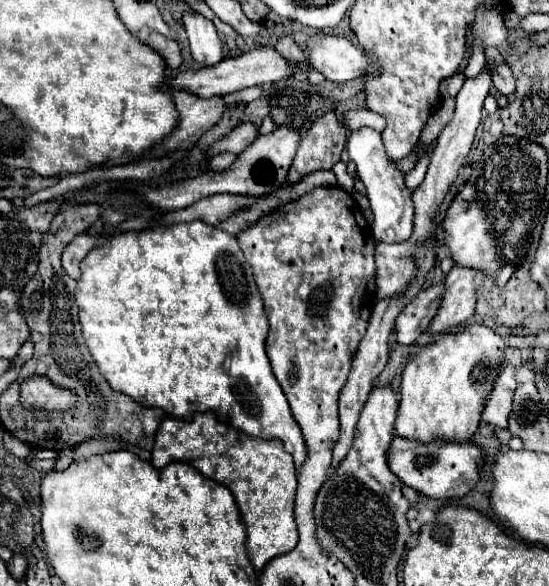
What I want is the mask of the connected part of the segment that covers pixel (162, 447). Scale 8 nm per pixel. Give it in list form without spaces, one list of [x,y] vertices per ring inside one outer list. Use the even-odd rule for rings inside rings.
[[[196,412],[186,424],[180,418],[166,418],[160,424],[150,462],[156,468],[170,462],[186,462],[234,494],[246,526],[246,550],[256,570],[262,570],[272,558],[290,552],[298,544],[294,524],[296,468],[280,440],[250,438],[218,422],[212,412]]]

